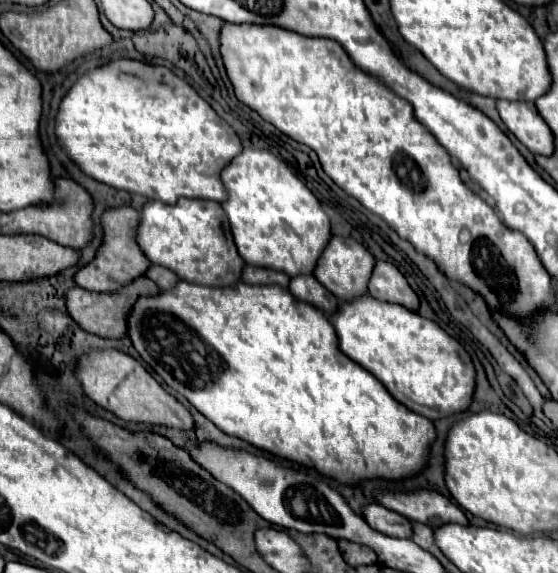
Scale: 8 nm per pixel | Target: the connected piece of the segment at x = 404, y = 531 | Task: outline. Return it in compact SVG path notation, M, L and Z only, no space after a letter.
M367 504L363 508L363 516L373 530L381 534L389 534L391 538L411 538L413 536L411 520L393 510L387 510L381 504Z

